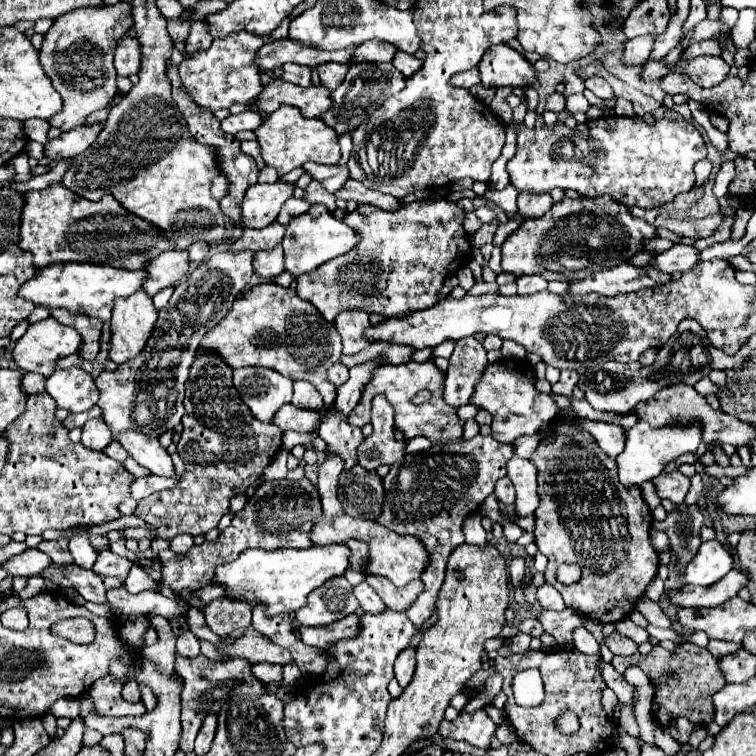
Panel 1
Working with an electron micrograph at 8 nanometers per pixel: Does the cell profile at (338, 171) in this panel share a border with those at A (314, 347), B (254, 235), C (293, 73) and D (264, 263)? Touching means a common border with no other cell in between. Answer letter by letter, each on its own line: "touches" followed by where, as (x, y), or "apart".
A: apart
B: apart
C: apart
D: apart

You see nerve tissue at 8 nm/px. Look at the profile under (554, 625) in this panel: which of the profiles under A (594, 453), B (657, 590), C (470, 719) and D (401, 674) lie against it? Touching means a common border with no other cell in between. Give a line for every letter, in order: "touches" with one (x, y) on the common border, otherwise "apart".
A: touches (576, 610)
B: apart
C: apart
D: apart

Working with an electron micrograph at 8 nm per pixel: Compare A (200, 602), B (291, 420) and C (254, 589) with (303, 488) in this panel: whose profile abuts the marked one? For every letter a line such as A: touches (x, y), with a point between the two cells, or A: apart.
A: touches (205, 586)
B: apart
C: touches (257, 548)

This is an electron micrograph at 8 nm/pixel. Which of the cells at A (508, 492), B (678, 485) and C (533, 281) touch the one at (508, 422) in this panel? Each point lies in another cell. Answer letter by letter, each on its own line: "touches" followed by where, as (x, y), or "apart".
A: apart
B: apart
C: apart

